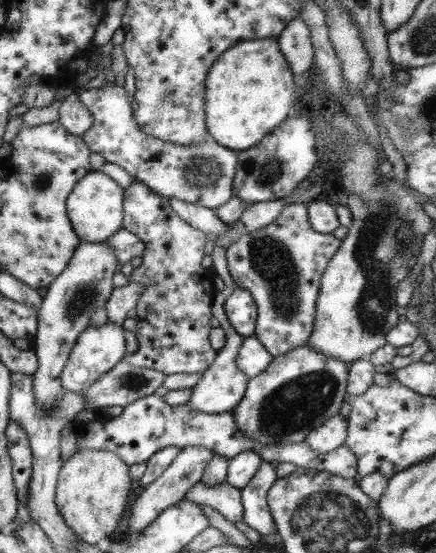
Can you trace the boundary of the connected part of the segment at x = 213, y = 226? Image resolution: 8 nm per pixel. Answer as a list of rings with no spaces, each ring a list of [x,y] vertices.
[[[179,199],[167,200],[170,209],[185,223],[193,229],[201,231],[203,234],[213,234],[213,236],[220,237],[222,233],[226,233],[229,226],[225,226],[219,219],[217,219],[214,212],[205,207],[200,207],[197,204],[185,203]]]

